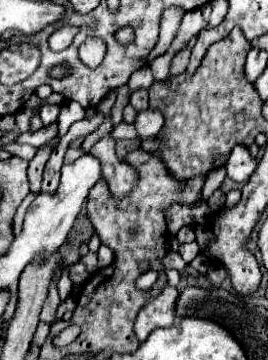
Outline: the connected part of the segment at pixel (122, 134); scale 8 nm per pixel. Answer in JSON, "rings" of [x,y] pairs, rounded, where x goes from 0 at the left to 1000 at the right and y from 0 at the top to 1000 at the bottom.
{"rings":[[[444,342],[444,347],[422,358],[422,381],[429,381],[437,392],[519,386],[504,353],[489,353],[489,347],[474,347],[474,342]]]}

